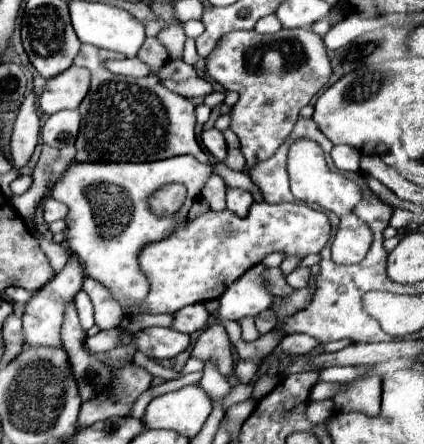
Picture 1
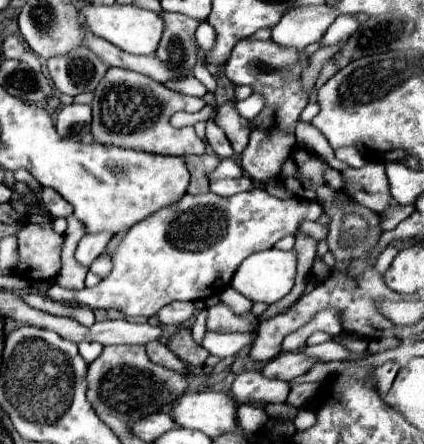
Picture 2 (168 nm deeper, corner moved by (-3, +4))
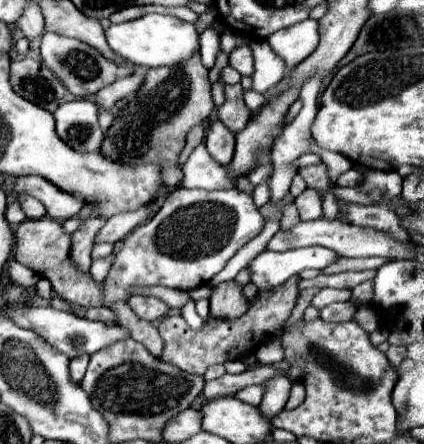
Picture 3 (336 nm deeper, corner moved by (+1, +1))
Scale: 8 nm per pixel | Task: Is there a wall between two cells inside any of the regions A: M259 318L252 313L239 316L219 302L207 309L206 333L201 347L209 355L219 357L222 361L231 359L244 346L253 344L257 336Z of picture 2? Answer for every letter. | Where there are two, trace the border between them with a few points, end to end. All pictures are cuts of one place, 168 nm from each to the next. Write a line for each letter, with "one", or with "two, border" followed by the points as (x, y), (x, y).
A: two, border (255, 331), (231, 332), (207, 332)

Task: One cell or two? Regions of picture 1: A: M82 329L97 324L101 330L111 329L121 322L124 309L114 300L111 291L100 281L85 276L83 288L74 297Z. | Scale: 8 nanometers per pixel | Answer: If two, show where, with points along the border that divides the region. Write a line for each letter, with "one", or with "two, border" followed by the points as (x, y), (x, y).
A: two, border (81, 288), (87, 293), (91, 301), (93, 319), (96, 323)

